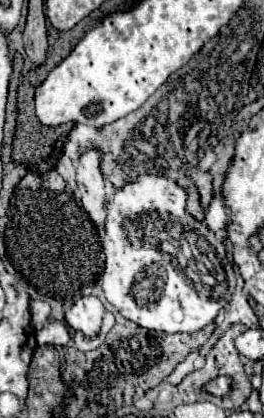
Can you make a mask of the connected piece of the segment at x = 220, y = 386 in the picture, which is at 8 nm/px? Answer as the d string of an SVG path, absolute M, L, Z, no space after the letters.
M225 376L215 378L213 382L209 382L209 384L205 386L205 390L211 392L211 394L215 394L215 396L223 396L223 394L227 394L229 388L231 388L231 380L225 378Z

